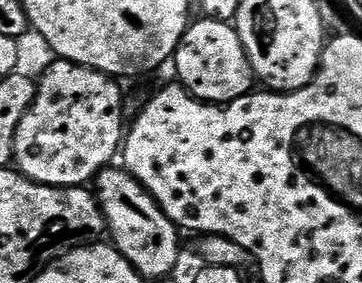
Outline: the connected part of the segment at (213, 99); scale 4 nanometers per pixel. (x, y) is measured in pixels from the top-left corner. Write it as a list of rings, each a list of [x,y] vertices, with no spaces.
[[[211,19],[193,20],[176,48],[174,66],[179,84],[183,85],[197,101],[210,105],[226,105],[253,92],[258,78],[252,70],[246,47],[238,35],[235,24]]]

